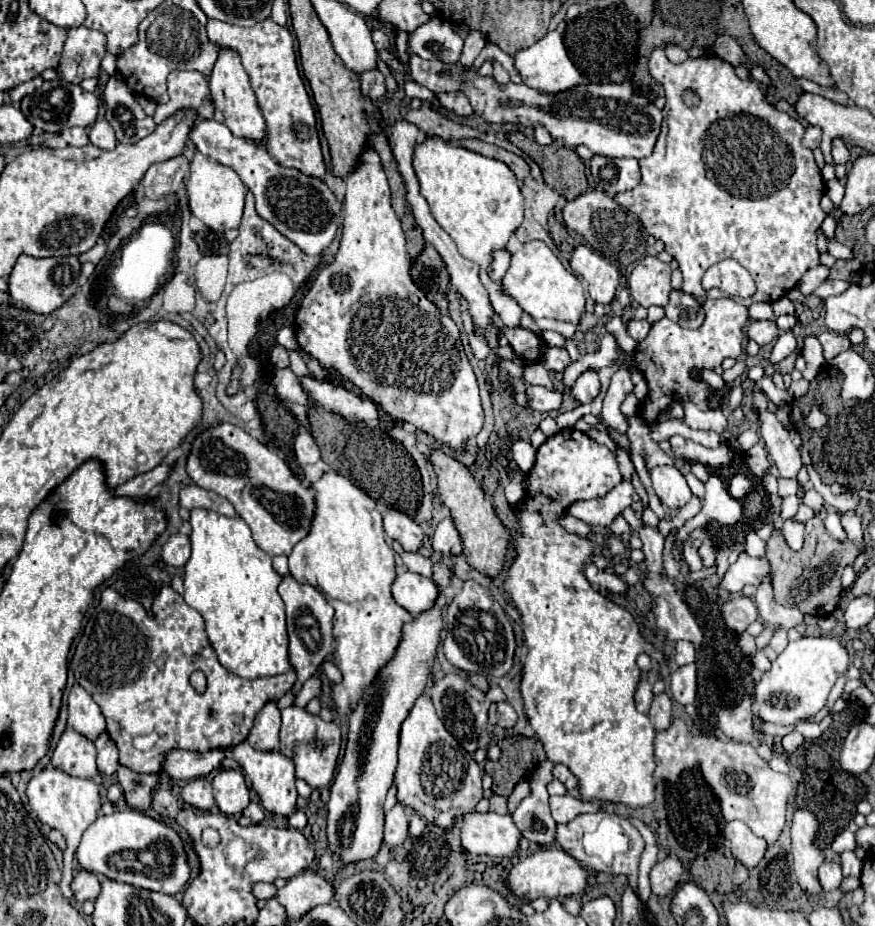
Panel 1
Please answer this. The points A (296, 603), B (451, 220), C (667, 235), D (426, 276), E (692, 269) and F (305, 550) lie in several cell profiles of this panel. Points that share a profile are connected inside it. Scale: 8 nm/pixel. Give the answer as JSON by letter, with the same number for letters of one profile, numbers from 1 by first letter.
{"A":1,"B":2,"C":3,"D":4,"E":3,"F":5}

